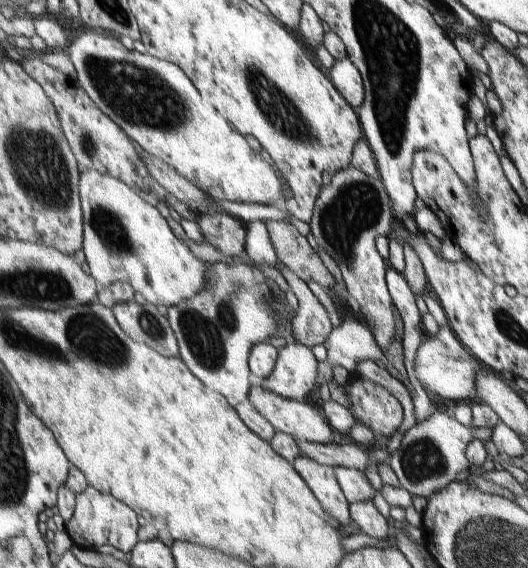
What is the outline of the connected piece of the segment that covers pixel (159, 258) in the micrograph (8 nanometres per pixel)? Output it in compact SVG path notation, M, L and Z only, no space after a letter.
M80 168L78 192L80 206L84 208L82 252L98 288L112 282L126 282L132 292L140 294L148 304L166 308L204 292L210 278L210 264L194 256L192 250L170 232L156 206L144 202L124 182L90 168Z

